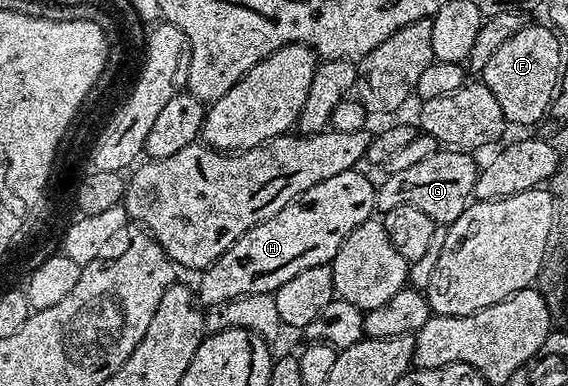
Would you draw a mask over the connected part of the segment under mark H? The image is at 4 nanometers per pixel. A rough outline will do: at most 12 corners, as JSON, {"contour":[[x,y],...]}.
{"contour":[[333,174],[255,224],[197,300],[273,294],[330,265],[376,215],[376,185]]}

